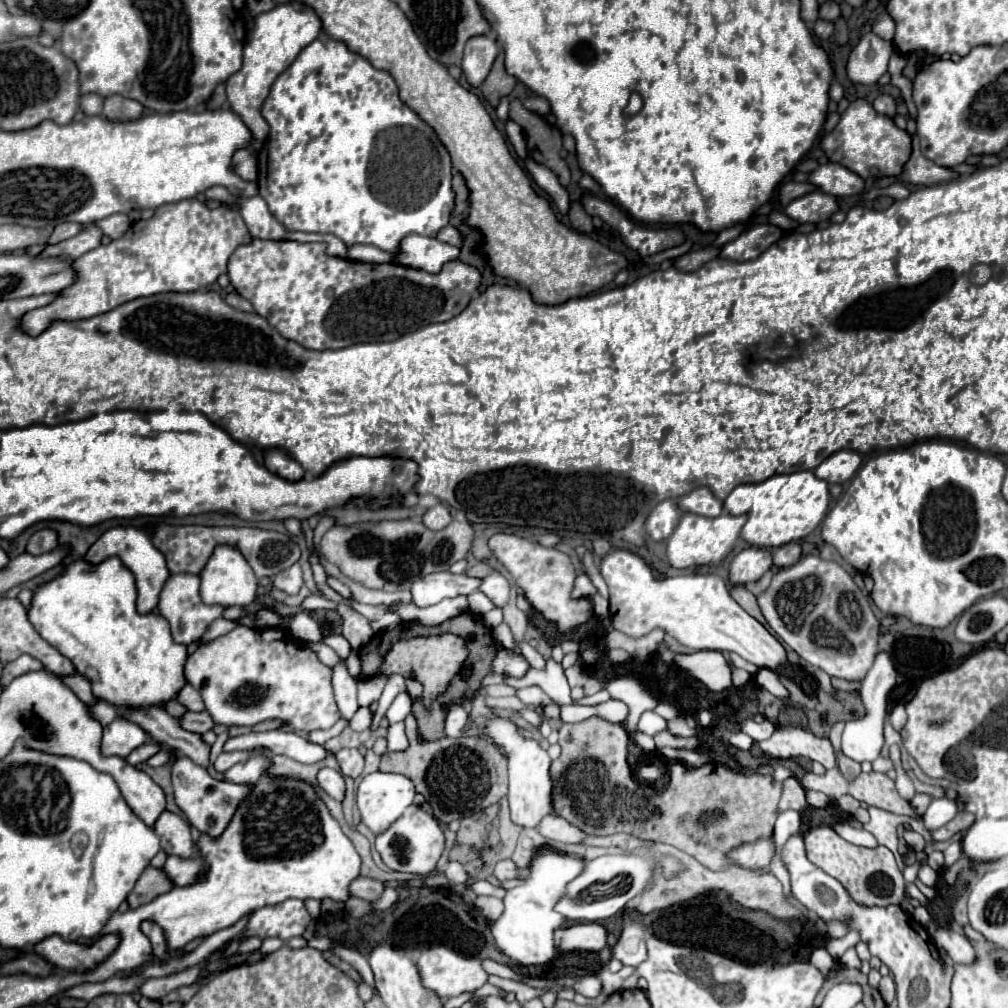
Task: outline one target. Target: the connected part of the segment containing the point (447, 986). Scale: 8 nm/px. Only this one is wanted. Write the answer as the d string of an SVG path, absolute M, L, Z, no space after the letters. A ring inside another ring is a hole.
M434 945L430 949L426 949L420 959L416 961L416 967L420 971L420 981L426 989L434 991L440 999L448 999L448 997L456 997L460 993L474 993L476 989L480 989L486 979L488 979L488 973L482 969L480 961L474 959L474 957L460 957L460 953L456 953L454 949L446 947L446 945Z

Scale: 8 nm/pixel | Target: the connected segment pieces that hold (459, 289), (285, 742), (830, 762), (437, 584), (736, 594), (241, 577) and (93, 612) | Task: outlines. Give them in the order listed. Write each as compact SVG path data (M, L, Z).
M254 239L250 245L240 245L230 261L228 261L228 277L234 285L234 289L248 299L254 305L254 311L258 315L262 315L274 329L278 329L278 333L282 333L282 337L300 343L306 349L314 349L314 351L322 351L322 349L342 349L346 345L354 345L354 343L364 343L364 341L394 341L398 337L402 337L404 333L416 331L424 325L430 323L442 323L448 321L452 317L456 317L469 304L472 297L477 295L478 285L480 285L480 271L472 265L466 265L462 261L450 261L450 265L444 265L442 273L426 273L420 269L410 269L398 263L384 263L384 265L374 265L374 263L360 263L360 261L348 261L348 259L340 259L340 257L330 257L326 255L326 245L322 243L296 243L296 241L262 241L262 239Z
M250 731L246 735L230 737L224 743L224 751L254 751L254 749L268 749L272 755L286 755L300 763L316 763L326 755L322 745L302 739L292 731Z
M790 725L777 727L772 737L760 741L758 745L764 753L768 753L773 758L806 757L818 761L826 769L836 767L830 741L824 737L816 737L800 727Z
M448 571L432 573L432 575L426 575L412 583L412 587L410 587L412 603L418 607L428 607L446 597L470 595L472 591L478 589L480 583L482 583L480 579L472 579L464 573L462 575L452 575Z
M734 585L732 589L730 589L730 595L732 595L732 599L748 613L748 615L752 615L754 619L758 619L760 623L762 623L762 613L758 613L758 603L756 603L756 597L748 591L748 589L744 589L744 587L738 587L738 585Z
M216 545L208 563L200 571L200 597L206 605L242 605L248 607L256 599L258 579L248 565L248 561L242 557L242 553L234 545Z
M82 557L80 559L74 559L70 561L68 565L64 565L64 571L60 575L56 575L54 579L50 581L44 581L40 583L36 589L34 589L34 595L32 595L32 605L28 609L28 621L34 625L34 629L40 633L40 637L44 641L48 641L52 647L56 647L62 655L66 655L78 669L80 675L88 677L90 683L92 683L92 691L98 699L102 701L108 701L116 707L122 707L122 705L164 705L166 701L170 699L176 699L178 691L184 687L186 679L182 677L182 669L184 669L184 663L186 663L186 647L184 645L178 645L174 643L172 639L172 633L170 633L170 625L168 621L158 615L158 613L146 613L146 615L140 615L136 611L136 585L134 585L134 575L122 565L122 561L118 557L108 557L104 559L102 563L88 563L84 561Z

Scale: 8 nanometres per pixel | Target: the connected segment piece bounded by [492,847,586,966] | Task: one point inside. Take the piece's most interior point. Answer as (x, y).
(525, 931)

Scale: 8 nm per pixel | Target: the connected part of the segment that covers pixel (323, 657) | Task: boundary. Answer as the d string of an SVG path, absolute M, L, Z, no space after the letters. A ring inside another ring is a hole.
M308 641L308 643L304 643L304 647L312 649L312 651L318 655L318 659L320 659L324 665L328 665L328 667L334 667L334 665L340 661L340 657L338 657L328 645L324 645L324 643L312 643L312 641Z

